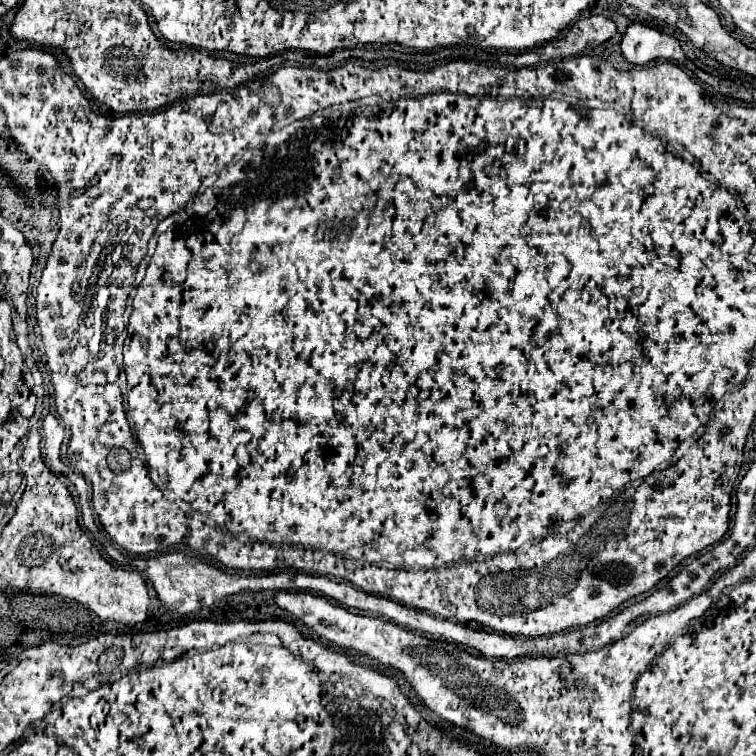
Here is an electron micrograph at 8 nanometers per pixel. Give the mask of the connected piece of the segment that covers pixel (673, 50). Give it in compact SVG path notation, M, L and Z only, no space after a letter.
M638 23L628 25L628 29L626 29L626 33L622 35L622 41L620 41L622 55L632 63L644 65L644 63L648 63L652 59L662 57L662 59L680 63L680 65L692 69L698 75L698 69L694 67L694 63L684 61L684 53L678 47L680 45L678 45L676 37L672 37L668 33L660 33L658 29L652 29L652 27L638 25Z

